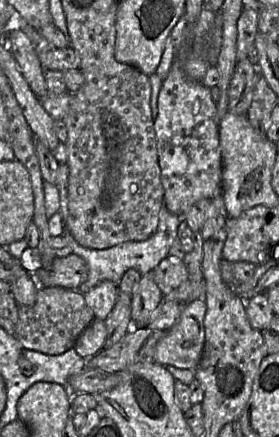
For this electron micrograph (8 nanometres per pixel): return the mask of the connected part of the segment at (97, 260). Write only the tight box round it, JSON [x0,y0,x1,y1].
[64,204,183,293]

